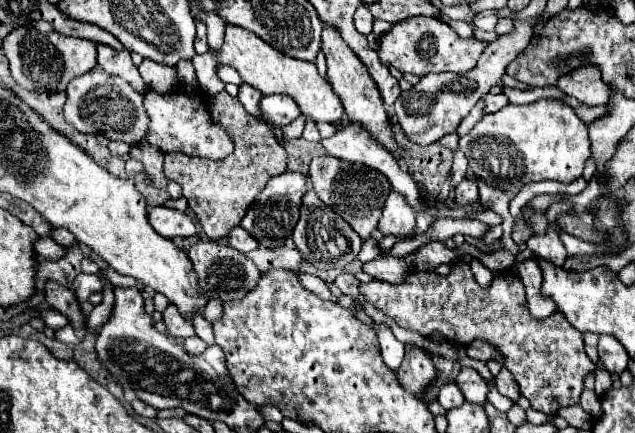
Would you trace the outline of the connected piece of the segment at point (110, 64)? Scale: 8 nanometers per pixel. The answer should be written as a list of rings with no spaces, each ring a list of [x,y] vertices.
[[[96,43],[96,49],[98,49],[100,69],[104,69],[110,75],[118,75],[118,77],[126,79],[134,87],[134,91],[138,91],[138,93],[146,91],[144,79],[140,77],[138,67],[130,59],[130,51],[126,51],[126,49],[118,51],[118,49],[112,49],[112,47],[102,45],[102,43]]]

